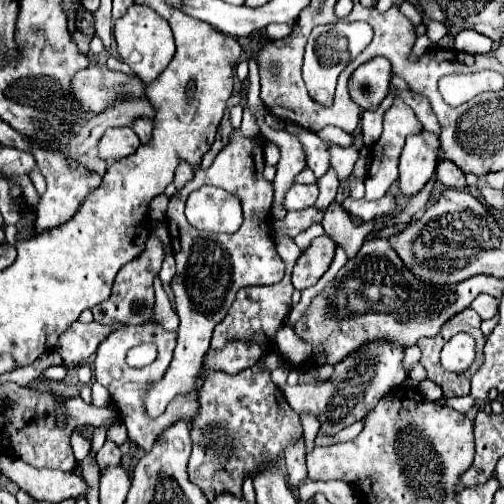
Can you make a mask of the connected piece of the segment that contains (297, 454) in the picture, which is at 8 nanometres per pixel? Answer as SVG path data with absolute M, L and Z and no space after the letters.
M300 440L298 444L286 448L286 472L288 472L288 484L290 488L300 488L300 484L308 478L306 472L306 450L304 450L304 442Z

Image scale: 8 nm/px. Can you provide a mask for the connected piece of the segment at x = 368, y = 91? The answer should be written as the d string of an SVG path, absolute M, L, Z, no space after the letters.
M372 58L362 64L348 82L352 100L364 108L374 110L386 98L390 86L390 62L386 58Z

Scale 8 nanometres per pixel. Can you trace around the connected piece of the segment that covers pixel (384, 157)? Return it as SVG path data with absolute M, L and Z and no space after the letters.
M394 98L394 104L384 114L384 132L382 132L380 140L372 146L372 162L370 162L368 176L366 176L366 194L364 194L364 200L380 200L386 194L386 190L398 178L398 156L402 152L406 136L414 134L414 132L420 132L420 130L422 130L422 124L414 116L414 112L402 100Z

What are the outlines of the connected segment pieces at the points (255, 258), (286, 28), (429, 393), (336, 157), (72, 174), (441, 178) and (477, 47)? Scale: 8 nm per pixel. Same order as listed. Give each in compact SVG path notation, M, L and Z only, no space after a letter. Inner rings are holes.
M240 128L234 130L232 140L228 146L216 156L214 164L208 170L196 170L194 178L178 190L168 204L166 218L170 230L171 247L176 263L176 274L170 282L176 300L176 314L180 318L178 328L178 342L174 348L174 358L170 368L158 380L158 384L150 386L146 396L146 410L152 418L164 414L166 406L176 396L188 396L196 390L196 380L202 368L202 360L208 352L212 330L216 324L224 320L228 314L234 296L244 286L256 284L278 284L284 278L284 262L276 252L272 240L272 182L264 178L264 138L258 136L244 136ZM210 184L224 188L240 198L244 210L244 222L238 232L234 234L206 234L190 226L184 216L184 204L192 190Z
M268 24L264 28L264 34L268 38L286 38L292 32L292 24Z
M422 380L422 382L418 384L418 392L420 392L424 398L428 398L428 400L438 400L438 398L442 398L442 390L440 390L434 382L430 382L430 380Z
M326 142L326 146L328 146L330 162L338 172L338 178L344 180L350 174L350 168L354 166L354 160L358 158L358 148L354 148L354 146L342 148L342 146L336 146L332 142Z
M34 148L32 154L38 162L38 170L42 172L42 176L46 178L46 184L48 184L48 190L36 208L36 222L34 222L34 232L42 234L44 230L58 228L58 226L66 224L68 220L72 220L74 214L80 210L82 202L86 200L86 196L92 194L94 188L100 186L102 178L96 172L80 174L76 170L68 170L68 160L58 156L56 152L46 152L46 148Z
M440 160L438 166L436 166L436 176L438 176L438 182L448 186L448 188L466 188L466 176L464 172L450 160Z
M462 30L454 38L454 48L468 54L486 54L492 50L492 46L494 42L490 38L480 36L478 32L470 32L470 30Z

